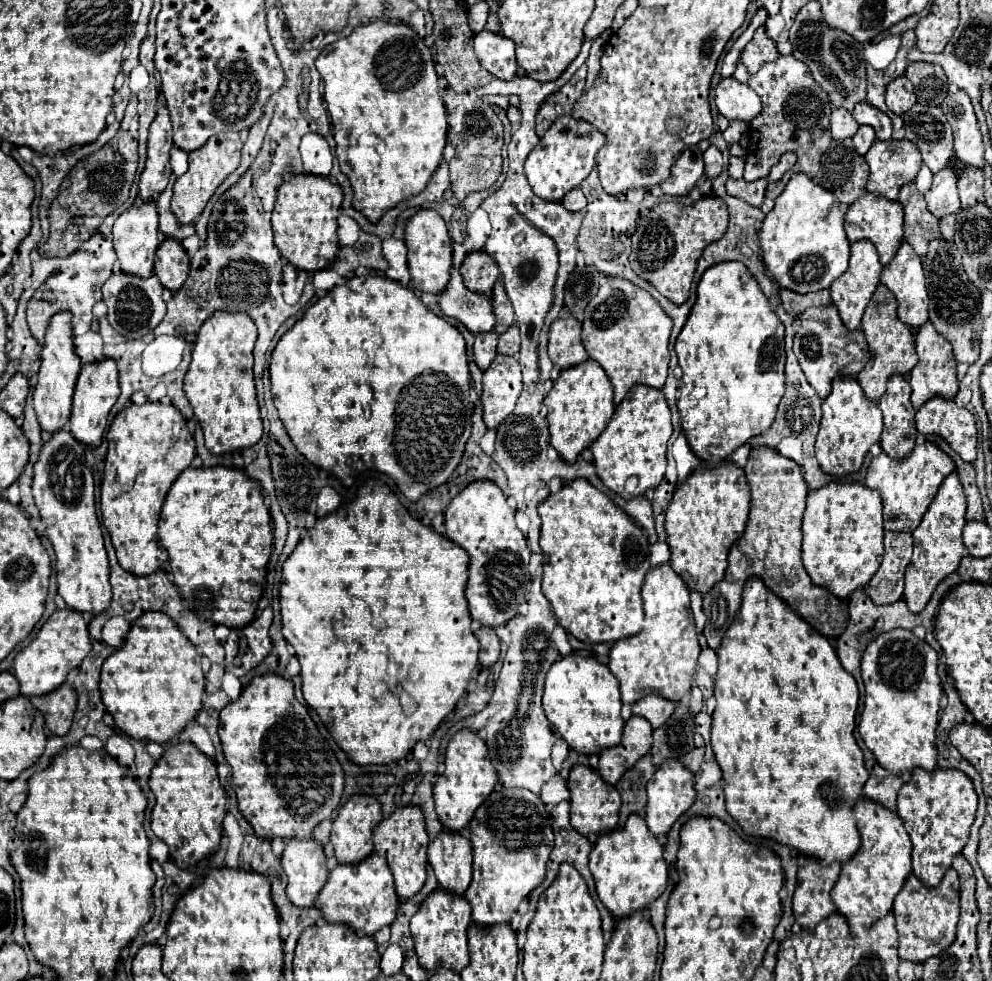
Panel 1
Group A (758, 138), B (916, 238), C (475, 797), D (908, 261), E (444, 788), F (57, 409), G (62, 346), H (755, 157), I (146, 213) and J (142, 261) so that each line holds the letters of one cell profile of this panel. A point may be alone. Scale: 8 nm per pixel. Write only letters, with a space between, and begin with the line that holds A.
A H
B
C E
D
F G
I J

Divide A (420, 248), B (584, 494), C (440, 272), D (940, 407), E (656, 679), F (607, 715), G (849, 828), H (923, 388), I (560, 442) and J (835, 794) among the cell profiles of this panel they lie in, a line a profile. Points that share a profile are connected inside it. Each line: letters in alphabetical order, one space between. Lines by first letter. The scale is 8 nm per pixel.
A C
B
D
E
F
G J
H
I

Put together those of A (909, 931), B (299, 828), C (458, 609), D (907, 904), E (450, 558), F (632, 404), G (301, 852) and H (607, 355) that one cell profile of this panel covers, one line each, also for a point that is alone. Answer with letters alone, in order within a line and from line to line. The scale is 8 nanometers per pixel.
A D
B
C E
F
G
H

